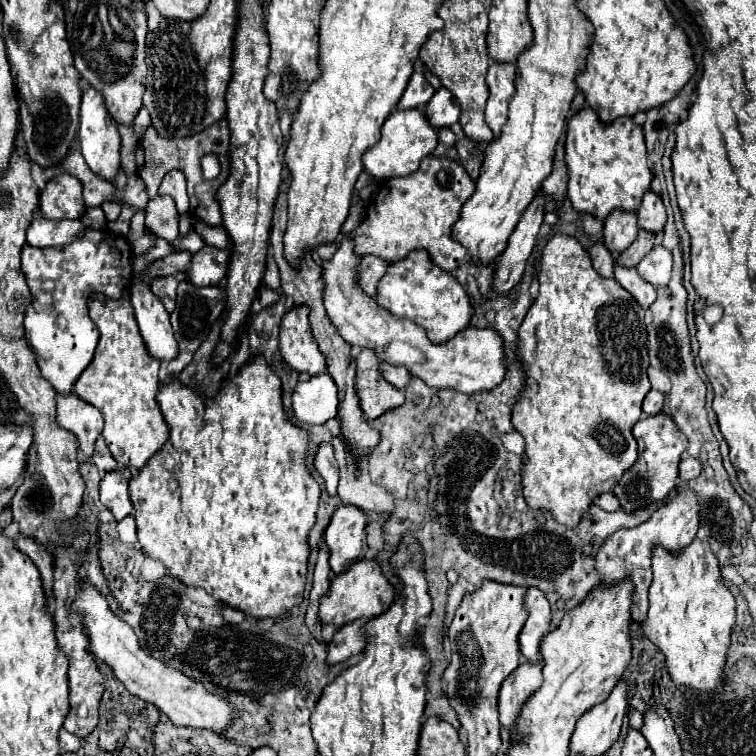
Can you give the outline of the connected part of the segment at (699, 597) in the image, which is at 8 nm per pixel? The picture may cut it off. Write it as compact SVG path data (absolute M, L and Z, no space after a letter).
M694 539L680 557L672 557L666 549L656 547L652 555L654 581L650 585L648 621L644 623L644 635L662 651L664 665L676 687L692 689L696 693L722 693L724 691L724 665L730 647L730 635L736 621L736 601L730 589L720 577L716 557L712 557L708 545Z

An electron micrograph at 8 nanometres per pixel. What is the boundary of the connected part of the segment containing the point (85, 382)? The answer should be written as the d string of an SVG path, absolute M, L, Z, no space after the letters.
M98 293L88 299L88 309L90 319L100 331L100 341L94 353L94 361L78 377L74 393L102 413L102 437L116 463L126 469L142 469L146 461L168 441L168 425L156 403L160 363L152 361L144 349L144 341L138 333L134 309L128 297L110 299Z

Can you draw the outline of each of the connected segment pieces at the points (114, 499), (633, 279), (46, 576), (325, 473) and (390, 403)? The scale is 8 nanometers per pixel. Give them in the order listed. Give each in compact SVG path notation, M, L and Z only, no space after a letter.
M110 471L102 479L100 485L100 501L106 509L112 511L116 521L132 515L132 501L128 497L128 473L126 471Z
M620 265L614 267L614 279L638 301L640 307L648 309L654 301L656 301L656 289L652 285L648 285L638 273L636 269L624 269Z
M18 535L14 539L14 547L18 551L22 551L26 557L30 557L32 563L38 567L40 577L42 577L42 585L44 585L44 593L46 593L46 601L48 601L52 595L52 565L54 565L52 551L26 535Z
M320 443L316 455L314 455L314 469L322 475L326 483L328 495L336 495L338 487L338 463L334 459L334 451L330 443Z
M362 349L356 357L356 393L368 421L404 403L404 393L380 379L380 361L370 349Z

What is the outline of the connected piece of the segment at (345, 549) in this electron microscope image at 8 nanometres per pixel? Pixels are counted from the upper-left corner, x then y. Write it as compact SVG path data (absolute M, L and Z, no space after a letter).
M340 505L334 511L330 525L324 531L334 573L342 573L350 563L364 557L366 521L366 511L356 505Z

